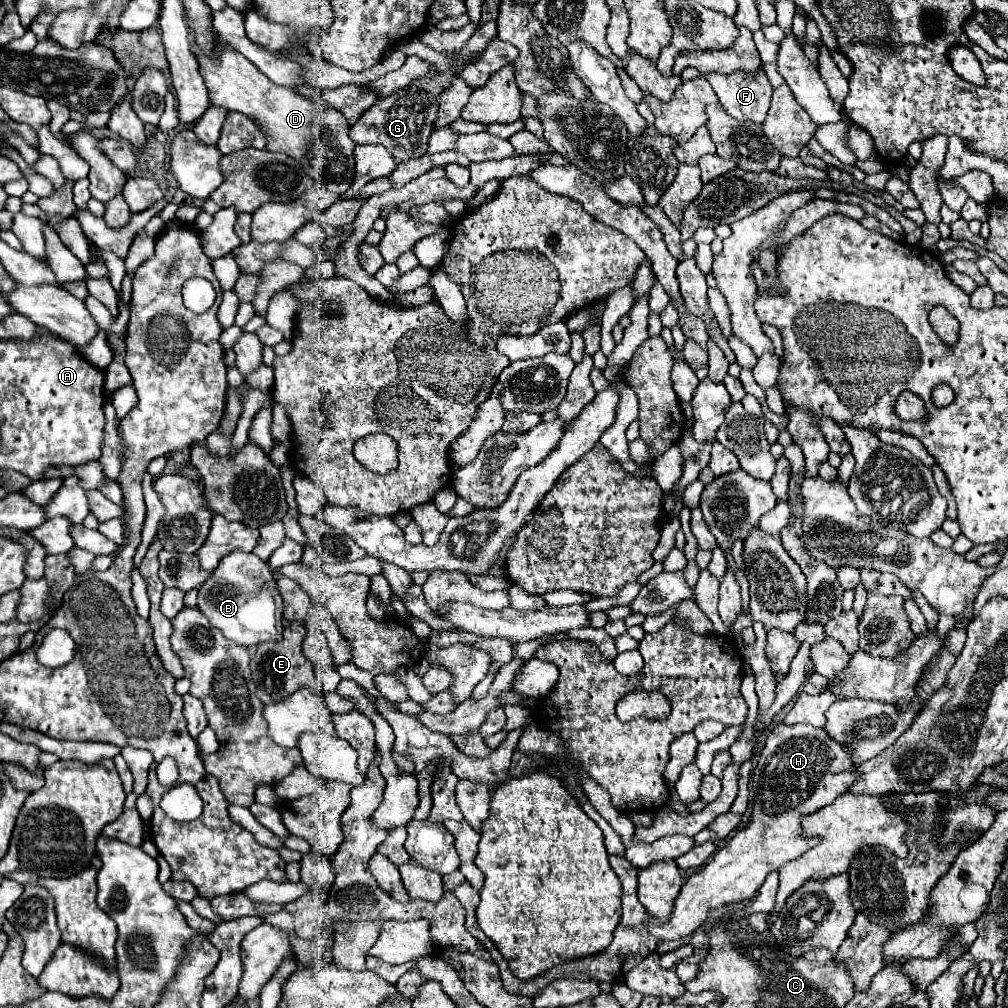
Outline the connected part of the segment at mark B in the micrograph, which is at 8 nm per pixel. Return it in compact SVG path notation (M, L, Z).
M232 552L224 556L212 576L198 590L198 610L228 640L240 646L256 646L260 642L276 642L282 638L282 598L276 580L266 562L248 552Z

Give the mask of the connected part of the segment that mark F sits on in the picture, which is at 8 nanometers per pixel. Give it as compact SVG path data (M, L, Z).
M762 70L756 74L748 72L734 72L728 76L706 74L706 80L714 88L720 106L732 118L742 122L750 120L756 124L764 122L772 98L772 86Z

